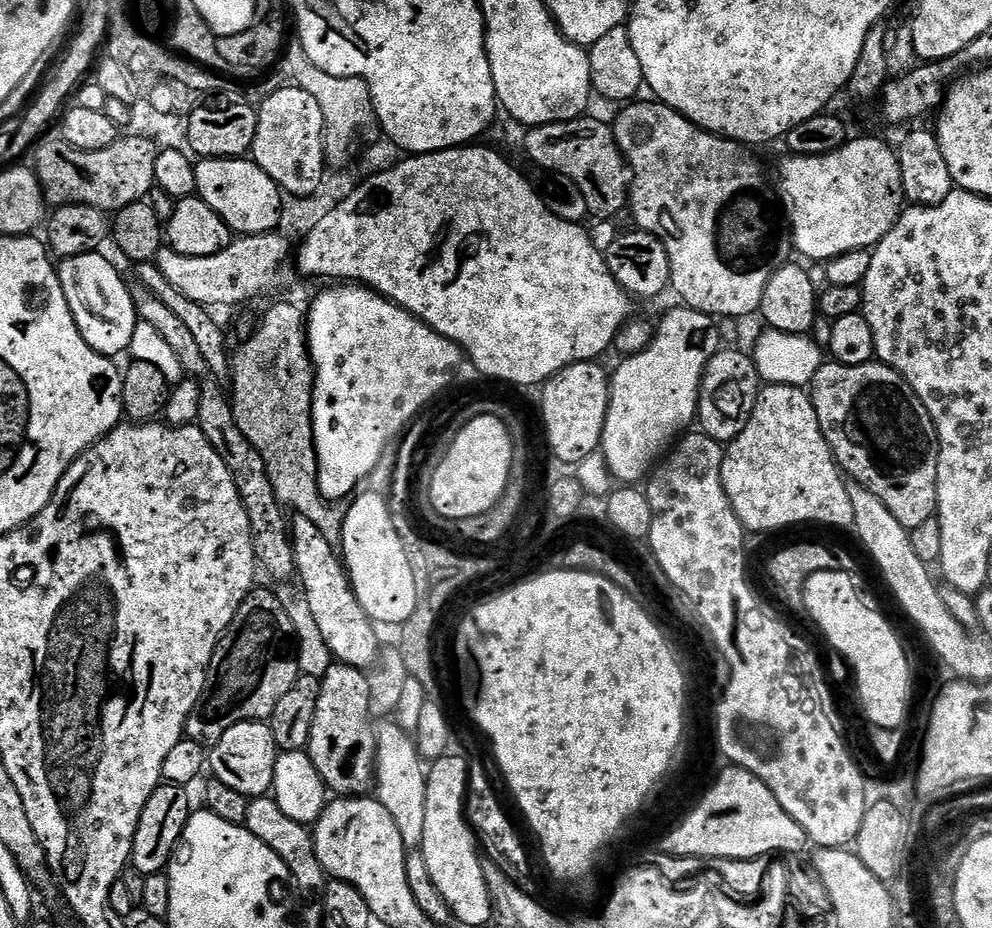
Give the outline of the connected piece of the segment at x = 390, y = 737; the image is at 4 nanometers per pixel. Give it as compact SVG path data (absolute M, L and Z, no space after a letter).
M380 722L376 730L376 774L374 796L390 810L390 818L398 822L398 834L402 834L405 849L419 849L422 829L426 822L426 775L415 739L395 722Z

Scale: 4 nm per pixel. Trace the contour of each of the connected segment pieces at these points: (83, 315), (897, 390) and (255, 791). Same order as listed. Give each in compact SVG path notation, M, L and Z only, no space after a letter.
M100 250L66 256L59 261L58 271L66 302L74 314L74 322L86 338L86 342L103 356L116 358L119 352L128 352L130 338L138 323L136 307L129 281L120 277L120 272L100 253Z
M826 362L818 374L814 374L810 395L822 434L832 448L832 457L849 481L870 490L870 494L878 497L886 505L886 510L890 510L890 514L894 514L906 529L917 528L920 523L936 516L936 427L918 394L914 394L912 387L894 369L879 362L862 366Z
M251 720L238 726L230 726L226 734L210 748L210 772L215 779L226 782L230 790L238 790L238 794L255 798L267 796L272 792L274 782L274 766L278 749L274 742L274 734L267 723Z

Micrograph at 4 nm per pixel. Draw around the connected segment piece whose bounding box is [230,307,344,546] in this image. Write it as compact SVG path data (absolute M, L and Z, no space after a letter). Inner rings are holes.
M299 307L293 312L265 311L252 339L231 353L230 399L238 430L262 454L270 486L282 490L285 509L305 516L334 546L340 544L344 529L341 509L324 499L318 486L318 458L312 425L314 369L308 355L306 316ZM301 488L301 492L298 489Z

